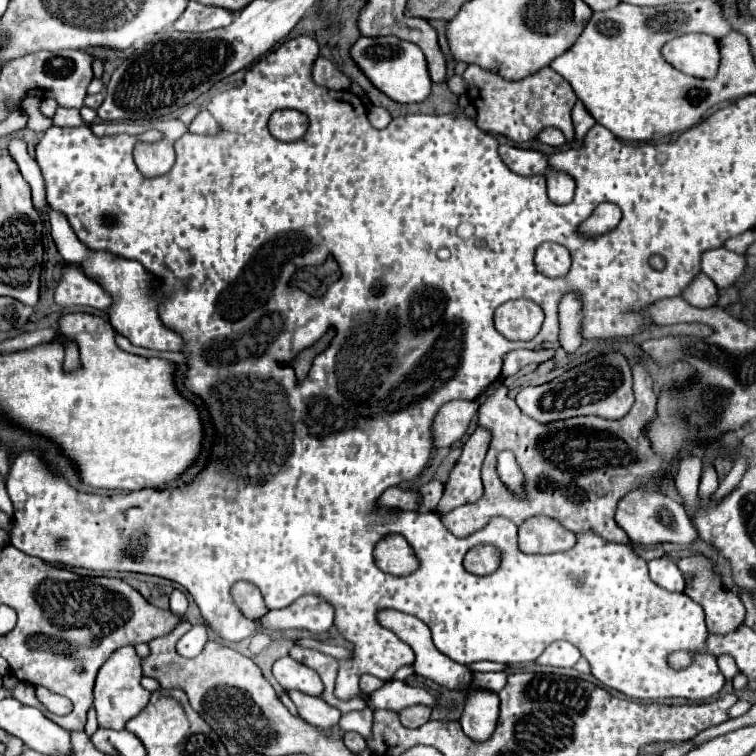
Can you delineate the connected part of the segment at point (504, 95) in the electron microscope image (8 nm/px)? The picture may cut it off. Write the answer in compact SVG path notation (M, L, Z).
M468 65L464 71L464 81L468 85L466 97L470 105L476 107L478 117L476 125L482 131L504 135L512 141L530 141L544 127L556 127L564 133L566 141L574 139L574 127L570 111L576 103L576 95L570 89L570 83L554 73L550 67L544 67L522 81L504 81L496 73L490 73L478 65Z

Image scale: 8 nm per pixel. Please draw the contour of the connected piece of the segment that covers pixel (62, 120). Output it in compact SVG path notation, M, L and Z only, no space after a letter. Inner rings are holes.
M58 107L58 111L52 117L52 121L54 121L54 125L72 125L72 127L90 126L90 124L84 123L84 119L80 117L78 109L62 109L62 107Z

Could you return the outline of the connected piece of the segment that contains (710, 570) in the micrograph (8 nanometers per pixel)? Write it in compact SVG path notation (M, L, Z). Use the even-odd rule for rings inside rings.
M694 555L694 557L680 559L677 565L682 575L686 577L686 587L688 587L686 593L694 601L700 601L700 605L706 611L708 633L712 633L712 635L726 635L726 633L736 631L742 625L742 621L744 621L746 609L744 609L744 603L740 601L740 597L724 587L722 577L716 573L712 559L704 557L704 555Z

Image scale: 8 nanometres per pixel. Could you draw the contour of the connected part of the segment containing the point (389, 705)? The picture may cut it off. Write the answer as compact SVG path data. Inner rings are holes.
M390 681L390 683L382 685L374 693L370 693L370 699L368 699L368 707L372 711L376 711L376 709L402 711L404 707L418 705L418 703L434 707L436 699L430 693L426 693L424 689L410 687L410 685L402 683L402 681Z

